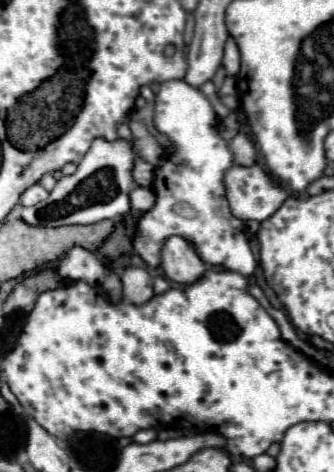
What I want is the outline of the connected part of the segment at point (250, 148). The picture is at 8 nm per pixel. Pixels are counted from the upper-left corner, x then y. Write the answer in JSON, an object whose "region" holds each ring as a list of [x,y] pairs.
{"region":[[[239,132],[231,140],[231,150],[235,150],[235,164],[239,164],[239,166],[251,166],[251,162],[255,162],[257,150],[255,150],[253,138],[249,134]]]}

